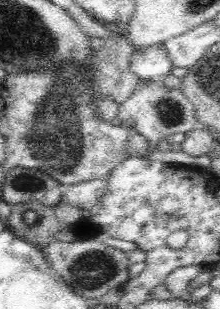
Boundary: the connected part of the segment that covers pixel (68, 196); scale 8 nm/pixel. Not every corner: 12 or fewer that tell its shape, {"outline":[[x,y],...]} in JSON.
{"outline":[[107,179],[67,186],[60,200],[86,213],[105,195]]}

